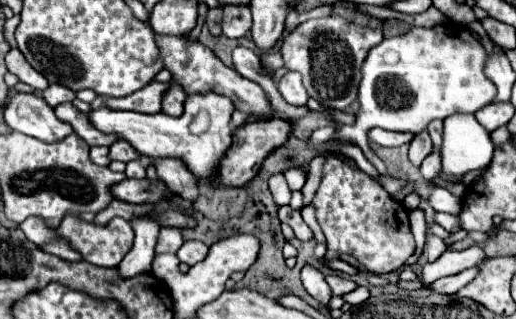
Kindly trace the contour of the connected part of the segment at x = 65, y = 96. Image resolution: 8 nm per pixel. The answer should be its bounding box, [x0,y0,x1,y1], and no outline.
[43,85,75,107]

